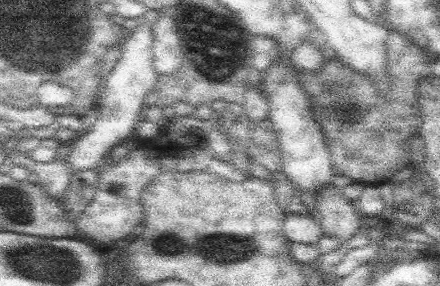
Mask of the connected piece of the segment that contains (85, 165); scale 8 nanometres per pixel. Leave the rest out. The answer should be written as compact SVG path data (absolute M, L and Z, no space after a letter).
M138 18L138 28L130 30L132 36L126 36L128 40L122 45L122 56L114 67L114 70L108 75L105 94L100 101L100 114L90 129L90 132L82 135L78 142L74 142L70 155L64 159L74 171L83 171L102 167L112 148L120 144L127 136L133 136L138 128L140 112L146 108L144 98L150 92L153 92L159 74L154 68L152 46L153 46L153 26L154 22L146 18Z

